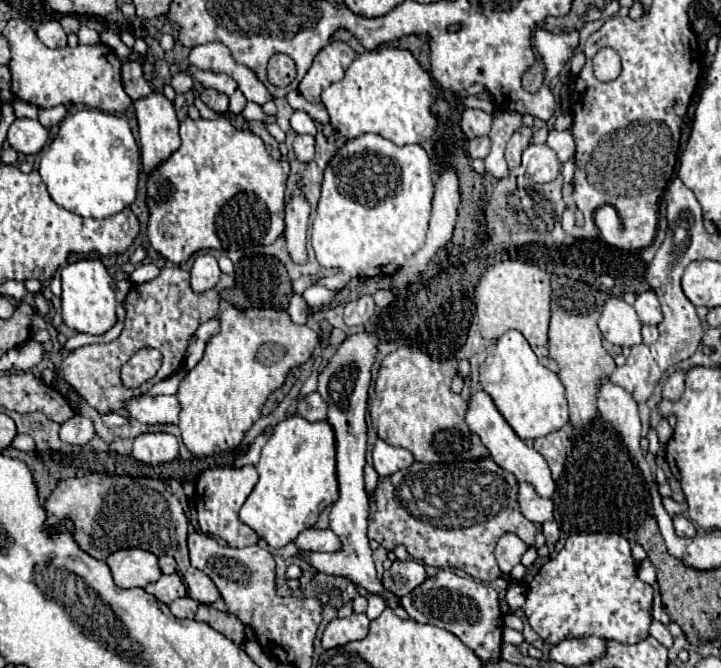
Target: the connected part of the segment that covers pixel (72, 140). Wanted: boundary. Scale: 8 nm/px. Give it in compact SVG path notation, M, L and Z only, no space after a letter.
M82 109L62 119L60 131L50 143L50 147L44 151L38 171L54 203L82 217L102 219L102 217L120 213L124 207L130 207L132 201L136 199L138 173L140 173L140 149L136 145L136 139L126 119L106 113L106 111L98 111L98 109Z

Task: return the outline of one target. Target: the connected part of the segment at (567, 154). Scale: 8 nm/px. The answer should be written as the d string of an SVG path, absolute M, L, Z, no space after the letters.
M566 129L566 131L550 131L548 133L548 139L546 139L546 145L558 155L558 159L562 163L566 163L572 155L574 155L574 137L572 137L572 131Z

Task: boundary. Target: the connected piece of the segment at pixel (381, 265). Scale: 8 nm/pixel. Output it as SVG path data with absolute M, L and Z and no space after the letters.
M362 135L346 141L324 173L322 197L312 221L310 241L318 263L324 269L340 269L350 277L394 275L426 239L434 197L430 157L420 145L398 147L382 135Z

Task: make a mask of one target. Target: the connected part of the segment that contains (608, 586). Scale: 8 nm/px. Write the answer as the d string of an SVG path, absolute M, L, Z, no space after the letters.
M578 533L570 535L562 551L534 575L522 609L532 629L550 645L588 635L634 645L650 635L652 599L654 589L638 579L638 563L624 537L616 533Z

